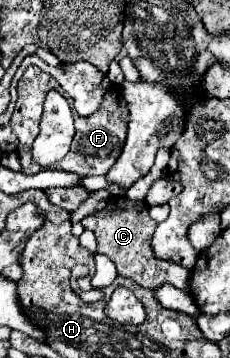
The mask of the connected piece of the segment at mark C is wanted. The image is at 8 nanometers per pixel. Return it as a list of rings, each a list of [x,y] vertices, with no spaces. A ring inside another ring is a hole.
[[[111,197],[111,203],[107,203],[103,211],[95,211],[95,215],[87,215],[87,219],[83,219],[81,225],[95,233],[97,253],[107,255],[117,265],[119,275],[147,289],[157,289],[165,283],[171,283],[173,287],[187,291],[187,279],[191,277],[191,271],[169,261],[157,261],[153,257],[151,237],[157,223],[149,217],[147,211],[149,211],[149,205],[145,201],[131,201],[127,197]]]

